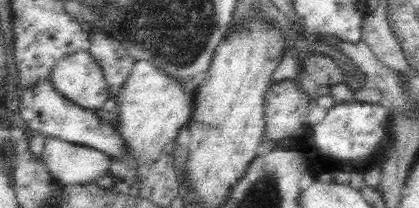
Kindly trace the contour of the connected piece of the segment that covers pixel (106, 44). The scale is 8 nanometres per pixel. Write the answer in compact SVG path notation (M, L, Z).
M95 29L87 36L88 52L101 64L105 81L110 87L110 100L117 105L117 94L131 74L135 59L121 47L117 39L107 37L103 30Z

